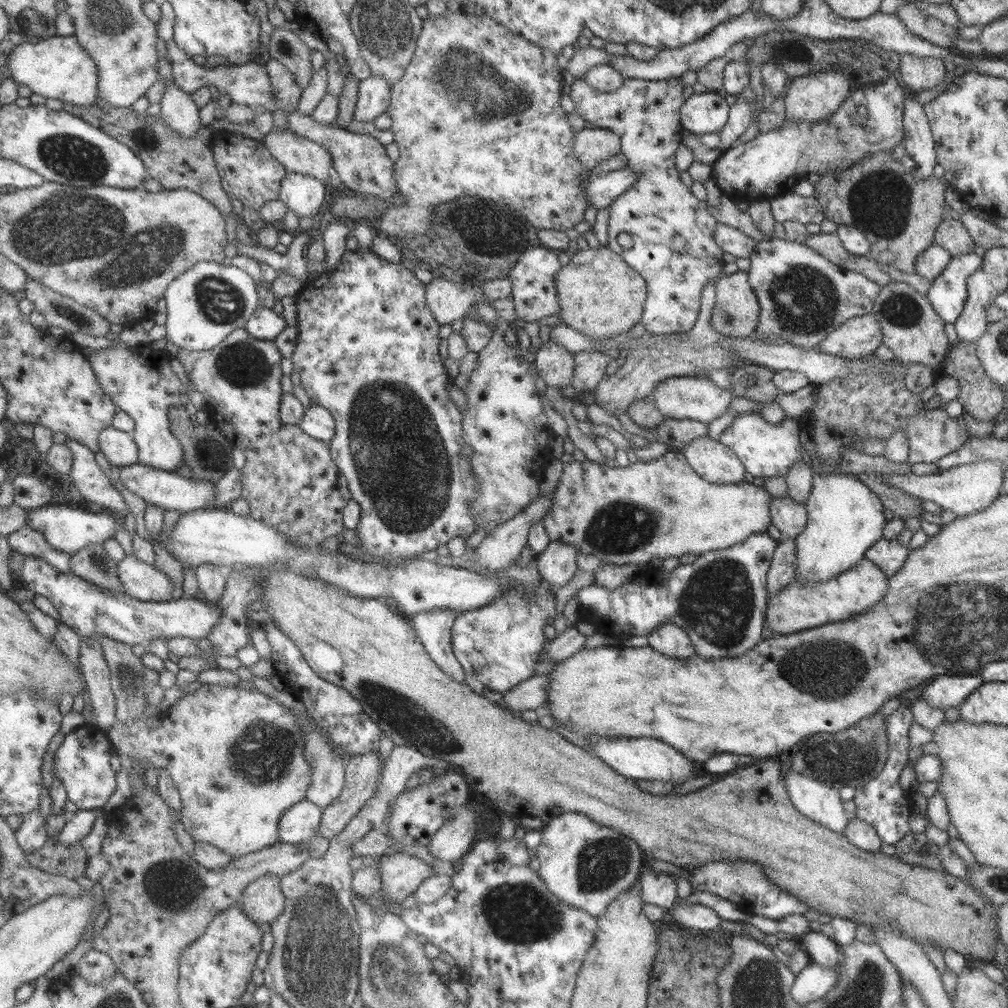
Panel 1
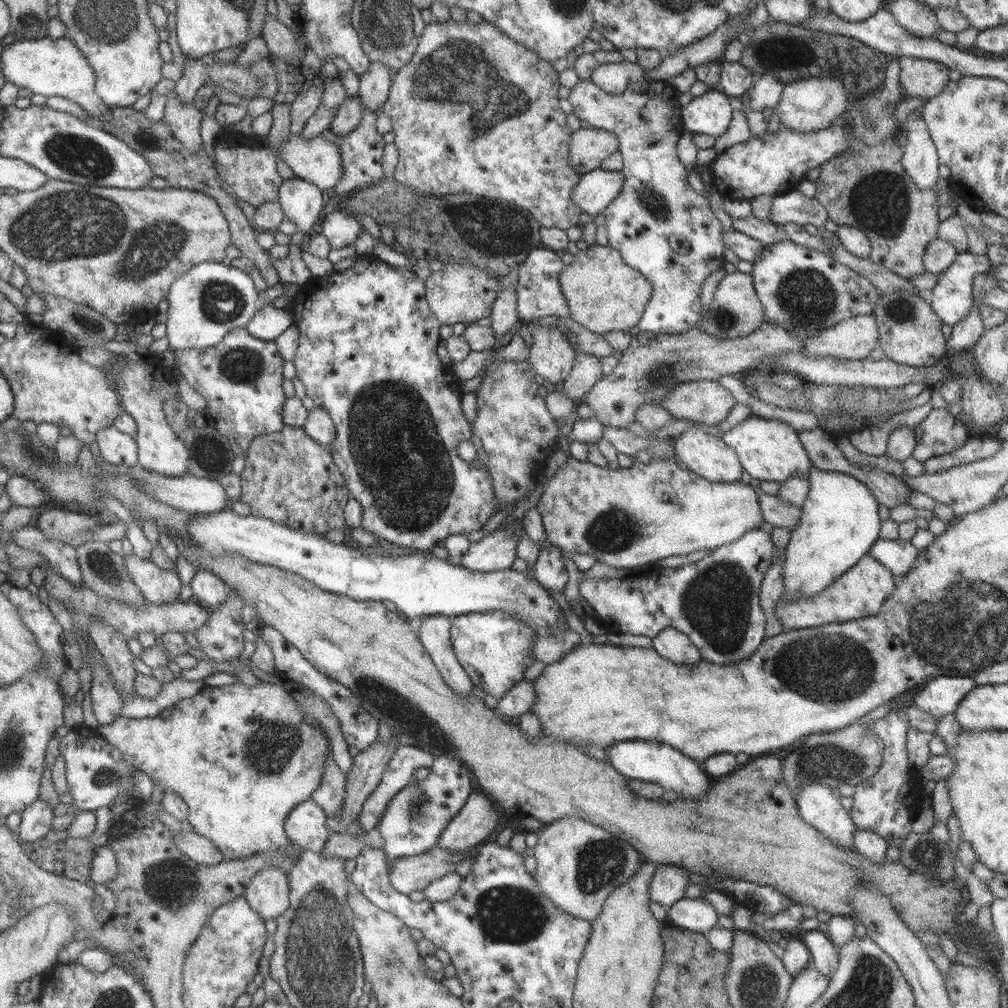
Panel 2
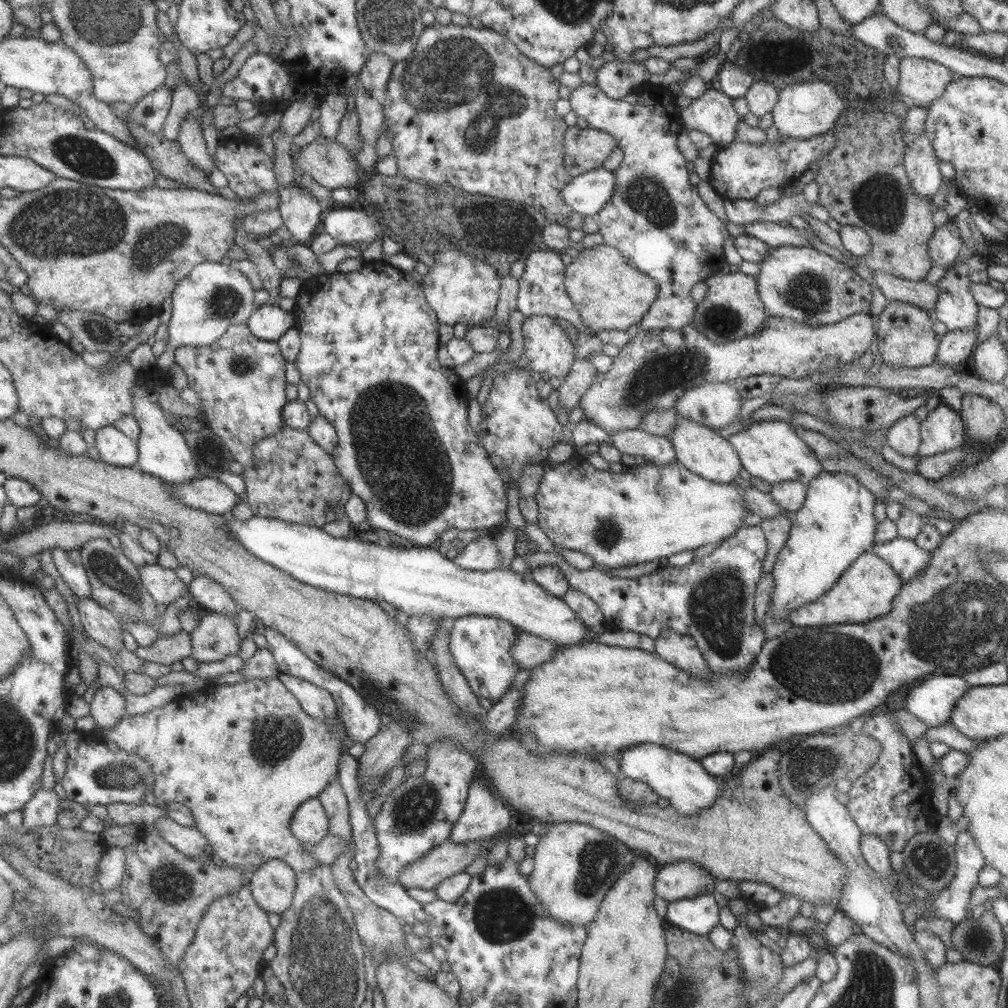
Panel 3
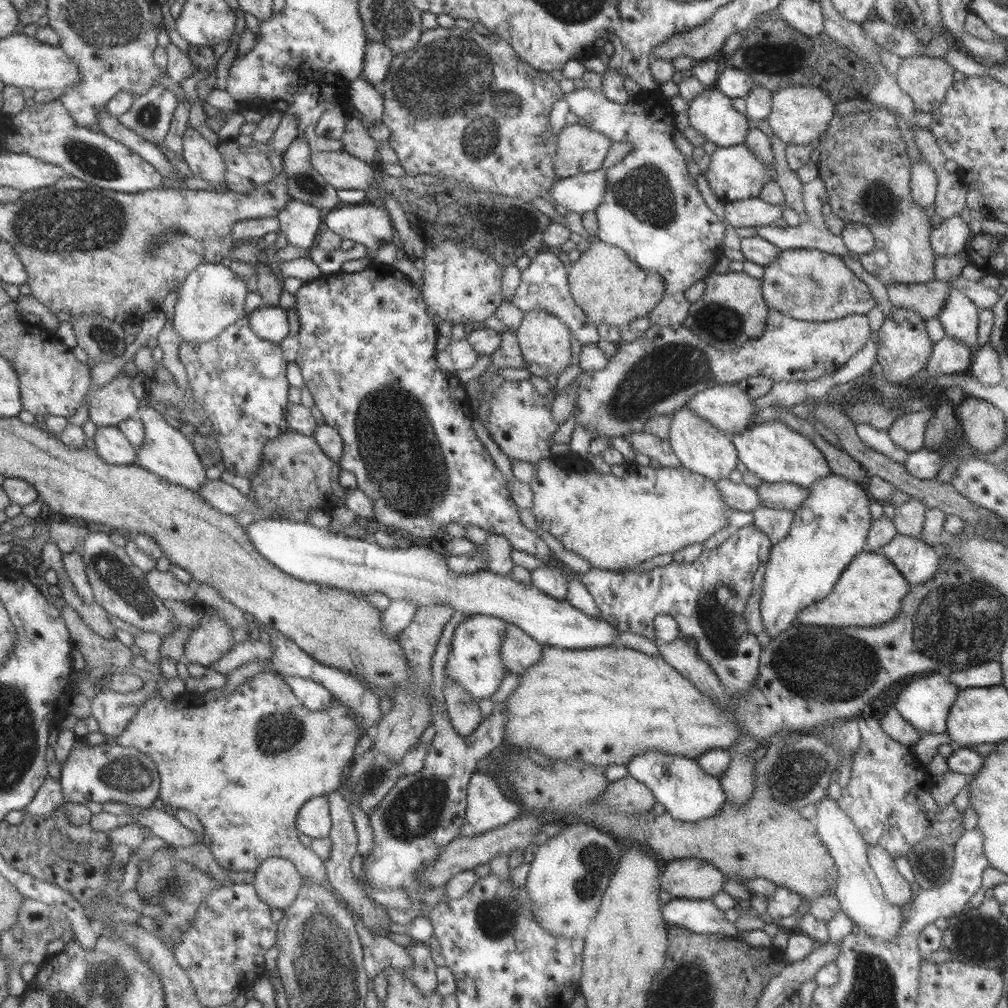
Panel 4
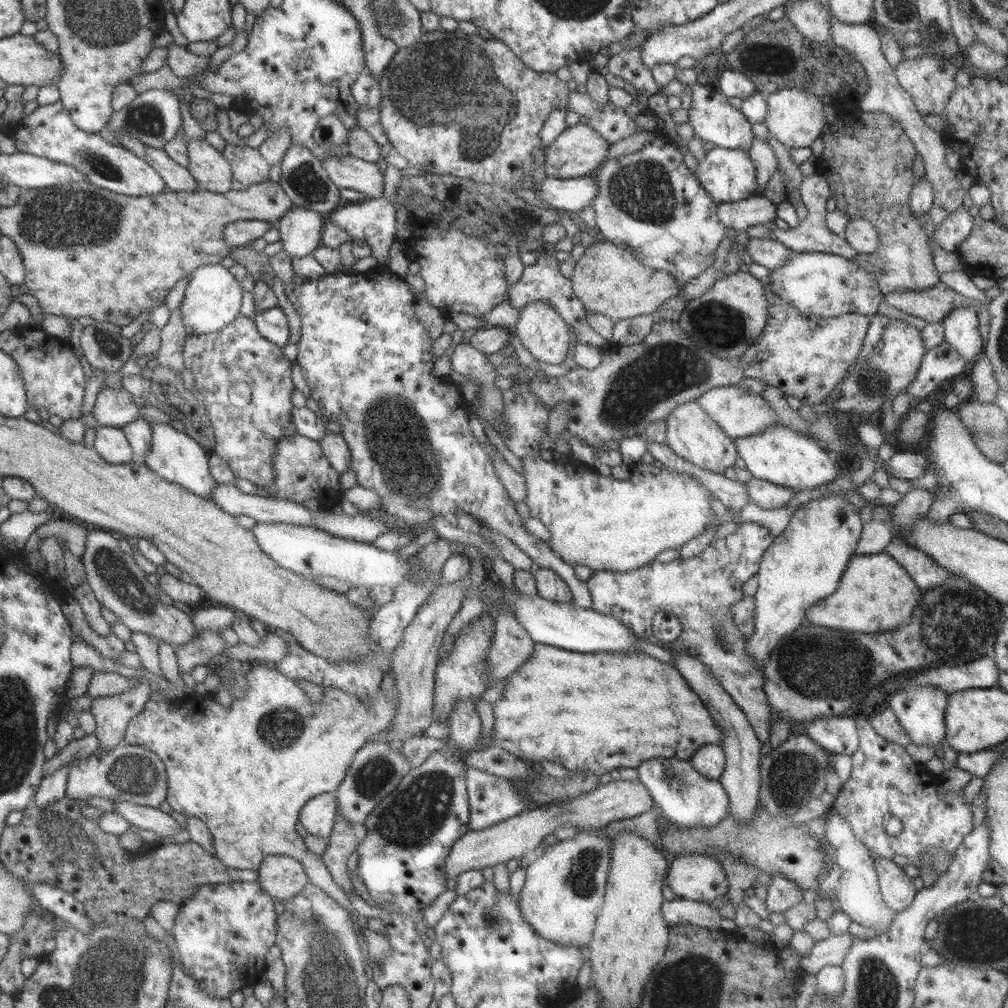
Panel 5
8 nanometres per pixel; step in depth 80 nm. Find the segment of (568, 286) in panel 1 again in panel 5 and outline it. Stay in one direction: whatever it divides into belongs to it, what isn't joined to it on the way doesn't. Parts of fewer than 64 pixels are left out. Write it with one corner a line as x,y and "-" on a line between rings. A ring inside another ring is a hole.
594,242
584,248
575,262
570,283
573,294
586,311
599,313
613,323
639,315
651,315
667,298
678,294
678,286
671,275
645,267
624,246
609,242

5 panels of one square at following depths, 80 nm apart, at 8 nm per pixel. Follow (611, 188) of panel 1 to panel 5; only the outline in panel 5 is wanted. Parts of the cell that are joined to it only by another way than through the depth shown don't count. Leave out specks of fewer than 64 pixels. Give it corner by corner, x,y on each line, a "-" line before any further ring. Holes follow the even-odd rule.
595,172
575,178
557,178
546,176
537,187
537,197
551,206
553,210
565,210
576,214
590,206
597,195

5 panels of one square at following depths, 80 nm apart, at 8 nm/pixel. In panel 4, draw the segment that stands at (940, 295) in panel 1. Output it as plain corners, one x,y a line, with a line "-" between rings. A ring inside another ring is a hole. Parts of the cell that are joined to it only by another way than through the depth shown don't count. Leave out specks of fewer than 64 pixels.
947,280
948,293
937,314
945,336
965,343
970,351
978,347
978,308
951,281

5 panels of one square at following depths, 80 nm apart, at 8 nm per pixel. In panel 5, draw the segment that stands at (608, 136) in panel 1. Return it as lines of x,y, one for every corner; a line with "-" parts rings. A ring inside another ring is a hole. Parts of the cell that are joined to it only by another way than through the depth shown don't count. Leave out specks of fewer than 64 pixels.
585,123
568,126
548,144
545,153
544,171
546,176
557,178
575,178
593,174
607,160
608,143
602,136

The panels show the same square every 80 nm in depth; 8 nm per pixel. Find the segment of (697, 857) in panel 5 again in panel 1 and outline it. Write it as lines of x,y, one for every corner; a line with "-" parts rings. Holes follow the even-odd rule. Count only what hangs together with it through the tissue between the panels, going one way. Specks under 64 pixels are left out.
646,863
641,867
638,876
638,886
640,886
640,897
644,903
655,904
666,913
671,909
675,898
675,881
672,874
653,872
647,868

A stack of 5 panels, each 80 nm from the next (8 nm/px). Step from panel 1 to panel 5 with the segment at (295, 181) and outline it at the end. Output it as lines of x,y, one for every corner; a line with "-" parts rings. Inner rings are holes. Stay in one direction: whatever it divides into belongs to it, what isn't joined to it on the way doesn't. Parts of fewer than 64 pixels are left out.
293,205
275,222
281,250
289,254
291,260
311,255
320,246
324,226
317,212

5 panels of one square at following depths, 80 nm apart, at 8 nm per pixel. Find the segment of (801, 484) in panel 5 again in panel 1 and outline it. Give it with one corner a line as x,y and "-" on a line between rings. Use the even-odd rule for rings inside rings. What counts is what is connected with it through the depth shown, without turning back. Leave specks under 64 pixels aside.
743,413
737,415
734,421
720,432
718,441
735,453
735,456
743,463
745,472
757,481
757,478
784,477
787,470
793,466
792,464
801,462
798,431
796,419
784,417
779,423
770,424
758,413

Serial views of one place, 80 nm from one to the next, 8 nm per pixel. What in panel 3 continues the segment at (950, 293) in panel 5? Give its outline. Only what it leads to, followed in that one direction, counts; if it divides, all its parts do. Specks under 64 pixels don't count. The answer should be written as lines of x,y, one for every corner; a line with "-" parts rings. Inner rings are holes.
868,272
879,292
887,300
896,300
920,306
923,310
933,313
936,299
936,284
925,281
906,281
885,272

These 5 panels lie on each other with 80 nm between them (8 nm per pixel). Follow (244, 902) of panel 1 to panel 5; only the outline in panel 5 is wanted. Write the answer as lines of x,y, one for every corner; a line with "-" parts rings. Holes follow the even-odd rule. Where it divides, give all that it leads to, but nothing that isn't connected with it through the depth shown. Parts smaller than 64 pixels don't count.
267,855
256,871
258,877
255,882
265,894
268,894
275,901
287,901
293,898
308,883
301,863
285,855

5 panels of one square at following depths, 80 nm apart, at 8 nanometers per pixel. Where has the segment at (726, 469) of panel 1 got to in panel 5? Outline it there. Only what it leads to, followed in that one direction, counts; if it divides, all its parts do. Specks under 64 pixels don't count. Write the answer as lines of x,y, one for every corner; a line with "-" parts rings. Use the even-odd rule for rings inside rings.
696,399
676,406
664,421
666,422
666,445
679,458
699,469
715,474
723,474
725,469
735,462
737,454
734,439
729,438
719,425
713,422
713,419
698,405

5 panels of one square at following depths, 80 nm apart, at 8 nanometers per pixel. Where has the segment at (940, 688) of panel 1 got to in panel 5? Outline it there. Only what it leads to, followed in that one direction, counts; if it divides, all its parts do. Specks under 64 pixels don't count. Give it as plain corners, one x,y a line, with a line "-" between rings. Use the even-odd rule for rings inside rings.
907,686
901,692
890,696
889,709
893,712
905,734
909,736
909,742
915,746
936,746
945,741
945,706
947,703
947,692
941,692
933,686

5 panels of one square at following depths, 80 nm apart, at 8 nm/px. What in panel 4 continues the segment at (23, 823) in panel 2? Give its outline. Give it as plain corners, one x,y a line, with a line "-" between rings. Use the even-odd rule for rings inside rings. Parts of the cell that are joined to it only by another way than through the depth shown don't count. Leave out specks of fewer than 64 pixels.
49,775
41,783
41,786
35,792
31,802
25,806
24,813
31,815
33,819
41,819
51,815
57,807
65,804
60,781
51,778

